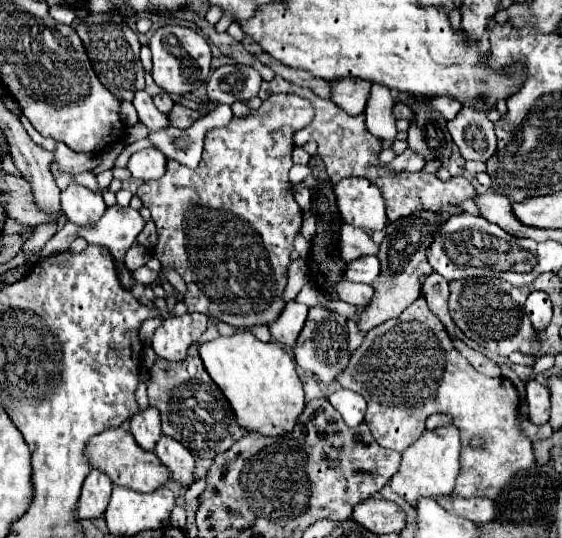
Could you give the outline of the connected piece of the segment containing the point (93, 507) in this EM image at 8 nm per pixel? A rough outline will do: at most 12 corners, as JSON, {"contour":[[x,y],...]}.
{"contour":[[91,470],[79,498],[79,520],[103,516],[113,482]]}

